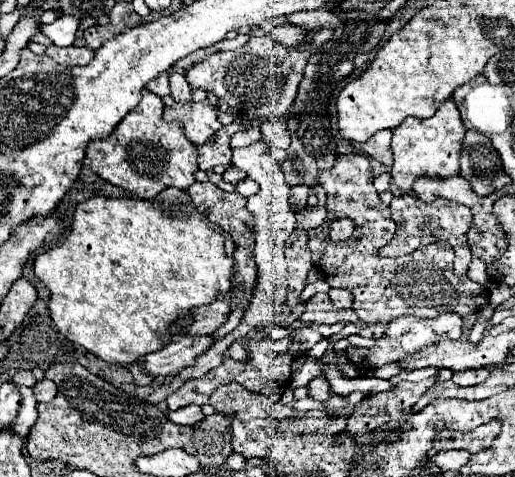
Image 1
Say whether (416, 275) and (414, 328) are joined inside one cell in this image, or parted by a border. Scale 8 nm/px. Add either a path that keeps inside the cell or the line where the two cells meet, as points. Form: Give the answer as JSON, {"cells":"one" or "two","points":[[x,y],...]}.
{"cells":"two","points":[[385,328],[389,327],[397,317],[403,315],[412,315],[419,319],[432,319],[439,317],[443,313],[457,312],[466,320]]}

